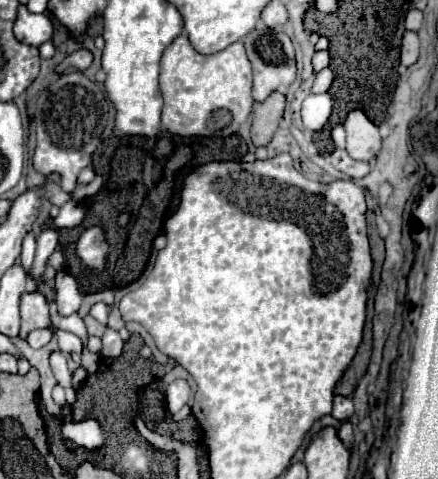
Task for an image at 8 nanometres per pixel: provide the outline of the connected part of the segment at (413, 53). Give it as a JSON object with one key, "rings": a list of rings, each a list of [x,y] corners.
{"rings":[[[405,31],[401,45],[401,63],[413,65],[419,57],[419,35],[415,31]]]}

